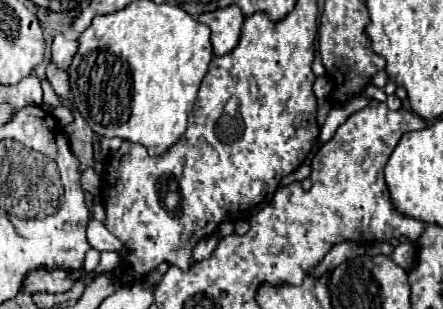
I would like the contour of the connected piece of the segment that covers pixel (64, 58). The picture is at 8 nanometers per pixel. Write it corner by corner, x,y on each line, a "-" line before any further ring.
66,34
54,36
52,42
52,64
60,70
68,70
74,54
78,52
78,40
66,38

